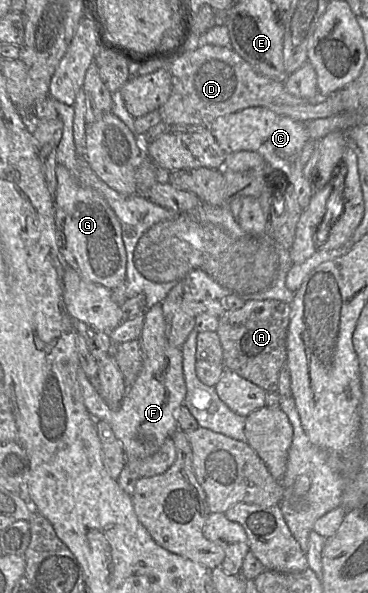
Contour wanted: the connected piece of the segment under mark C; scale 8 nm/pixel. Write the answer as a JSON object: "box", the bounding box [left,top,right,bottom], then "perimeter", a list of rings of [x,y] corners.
{"box":[209,107,312,210],"perimeter":[[[249,107],[240,111],[218,117],[209,126],[222,150],[226,153],[254,151],[259,153],[277,171],[281,183],[288,187],[293,185],[297,200],[302,210],[310,203],[312,187],[309,179],[303,174],[304,166],[300,162],[303,146],[311,140],[303,122],[279,115],[267,108]]]}

